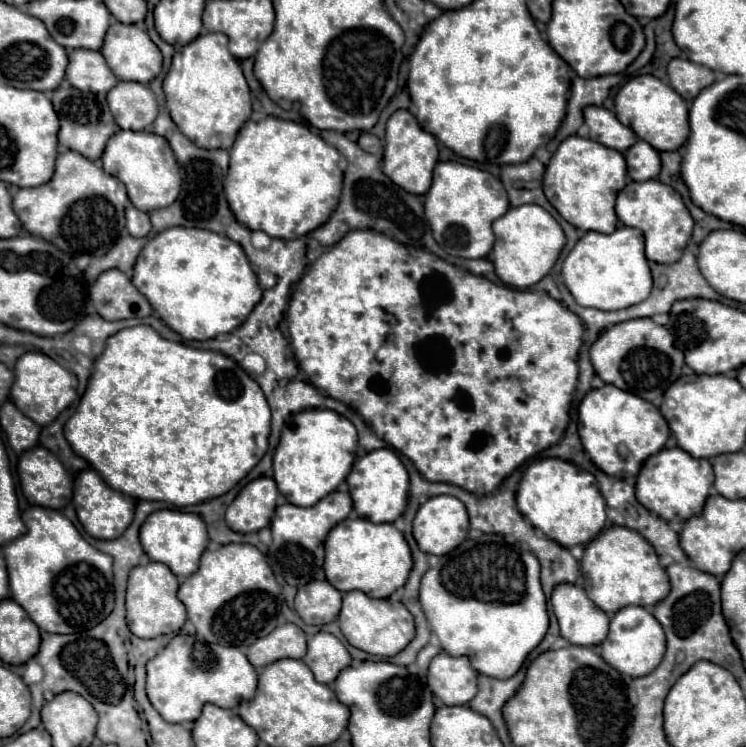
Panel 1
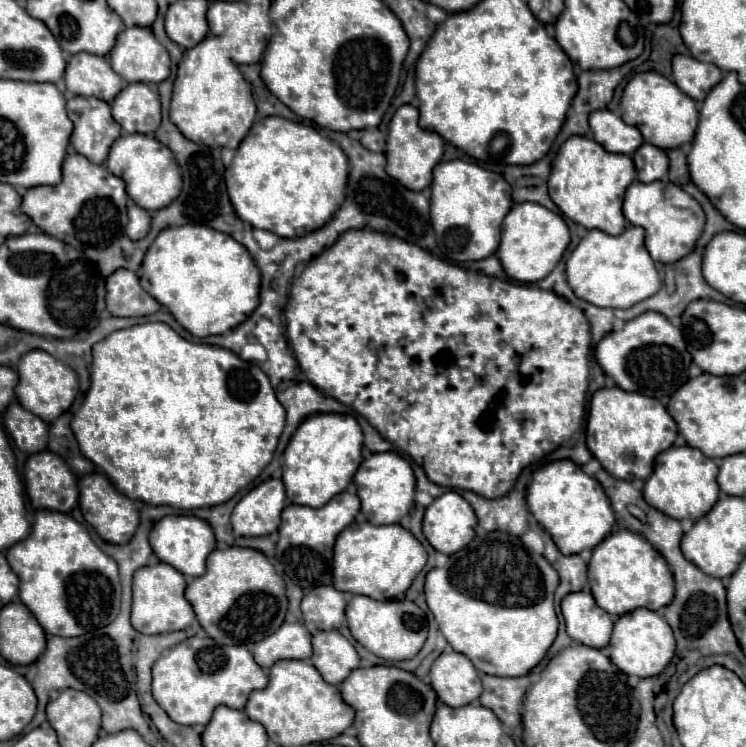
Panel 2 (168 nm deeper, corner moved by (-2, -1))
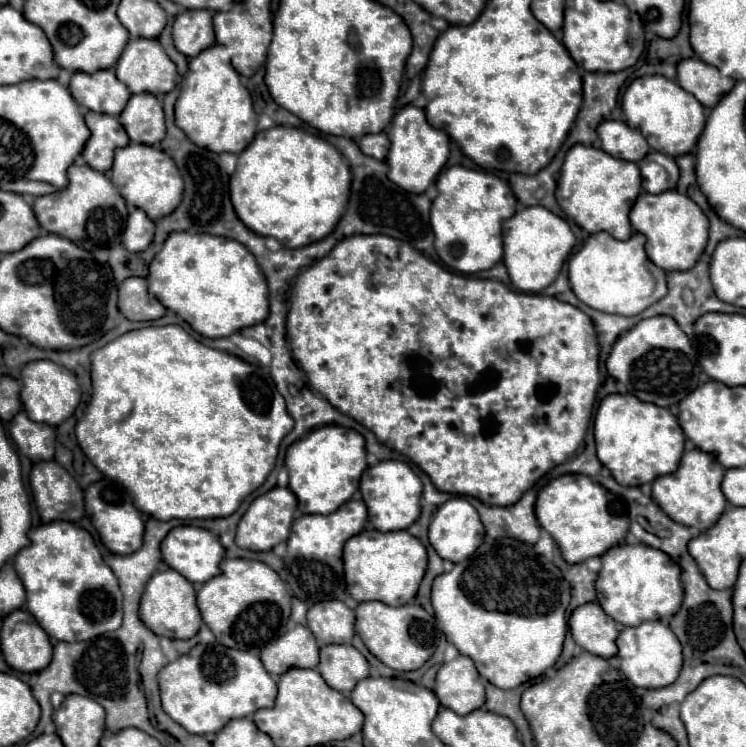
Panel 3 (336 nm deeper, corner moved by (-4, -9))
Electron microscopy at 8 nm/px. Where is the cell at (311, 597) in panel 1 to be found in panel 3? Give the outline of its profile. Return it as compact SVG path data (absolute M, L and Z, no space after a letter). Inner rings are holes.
M339 599L315 603L307 613L307 627L321 645L351 643L355 613Z

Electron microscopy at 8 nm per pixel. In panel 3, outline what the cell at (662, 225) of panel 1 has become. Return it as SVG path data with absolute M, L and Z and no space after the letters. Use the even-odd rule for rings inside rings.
M671 189L659 195L641 193L629 219L631 219L633 229L647 237L645 249L647 249L649 259L665 271L691 269L707 245L707 235L709 235L707 217L697 207L697 203L693 203L687 195L681 195L679 191Z

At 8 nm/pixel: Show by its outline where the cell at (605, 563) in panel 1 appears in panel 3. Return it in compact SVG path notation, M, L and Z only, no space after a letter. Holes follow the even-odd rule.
M617 545L601 555L603 567L597 577L597 601L603 611L625 627L641 625L647 619L665 621L673 617L683 603L681 567L659 549L649 545Z

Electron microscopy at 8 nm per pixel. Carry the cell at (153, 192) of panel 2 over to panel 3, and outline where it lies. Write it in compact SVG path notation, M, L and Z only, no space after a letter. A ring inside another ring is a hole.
M129 143L115 151L115 163L111 169L111 181L121 191L123 199L143 209L149 219L159 219L175 211L183 199L183 179L177 171L175 161L161 149L151 145Z

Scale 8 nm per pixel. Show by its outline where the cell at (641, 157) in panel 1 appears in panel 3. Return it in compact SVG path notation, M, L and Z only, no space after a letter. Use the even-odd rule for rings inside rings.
M651 151L641 163L637 163L643 175L643 189L647 193L661 193L675 189L679 179L679 167L671 155Z

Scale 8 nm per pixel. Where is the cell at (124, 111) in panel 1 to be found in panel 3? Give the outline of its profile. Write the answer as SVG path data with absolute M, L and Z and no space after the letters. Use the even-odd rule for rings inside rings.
M131 95L127 107L119 115L131 143L157 145L165 137L163 105L155 95Z

